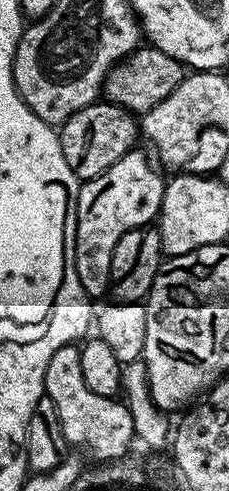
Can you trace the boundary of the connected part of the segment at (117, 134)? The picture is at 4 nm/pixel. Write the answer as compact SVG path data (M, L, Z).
M97 100L92 106L81 108L69 120L64 122L58 131L61 152L65 156L65 164L73 168L73 172L81 180L101 176L121 156L125 156L136 145L135 137L141 134L141 126L136 115L106 100Z

